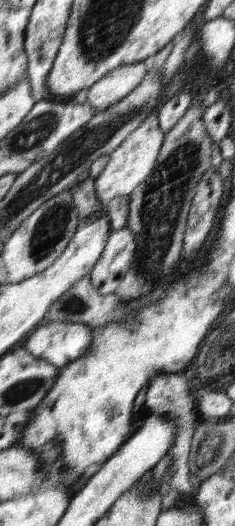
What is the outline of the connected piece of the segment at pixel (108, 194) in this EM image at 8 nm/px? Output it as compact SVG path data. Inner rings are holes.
M156 106L155 111L147 117L143 124L110 154L104 171L94 179L97 200L104 206L117 197L131 194L139 185L144 184L145 179L155 170L165 137L164 131L160 128L159 111L156 111L159 107L161 106Z

